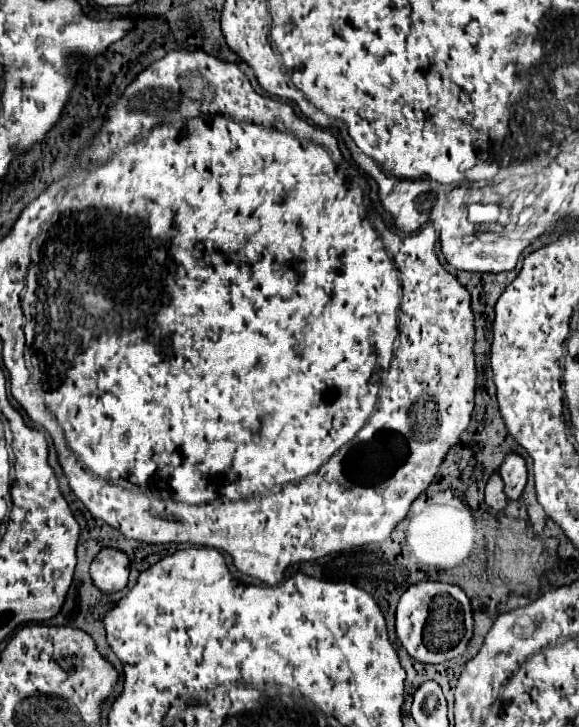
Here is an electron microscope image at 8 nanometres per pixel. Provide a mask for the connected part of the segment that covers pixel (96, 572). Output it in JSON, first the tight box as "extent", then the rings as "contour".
{"extent":[90,547,130,593],"contour":[[[104,547],[92,567],[90,567],[90,575],[94,585],[100,591],[106,593],[114,593],[126,587],[128,583],[128,573],[130,573],[130,559],[124,551],[120,549],[112,549],[112,547]]]}

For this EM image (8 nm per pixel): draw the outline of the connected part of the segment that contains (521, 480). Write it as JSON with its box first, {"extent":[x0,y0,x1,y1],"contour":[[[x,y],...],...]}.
{"extent":[500,455,526,501],"contour":[[[508,455],[500,467],[500,477],[504,481],[504,493],[510,501],[516,501],[526,485],[526,463],[518,455]]]}

